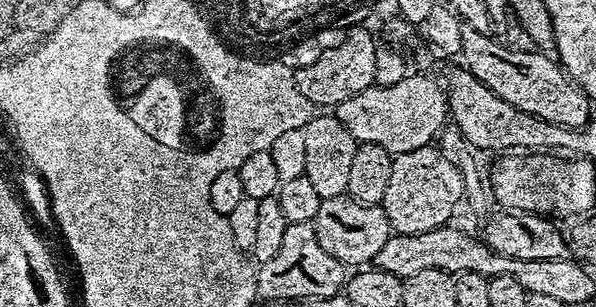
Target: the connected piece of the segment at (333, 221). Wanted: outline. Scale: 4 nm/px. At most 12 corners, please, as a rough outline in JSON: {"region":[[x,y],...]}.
{"region":[[324,198],[313,224],[328,256],[373,263],[392,233],[381,206]]}

